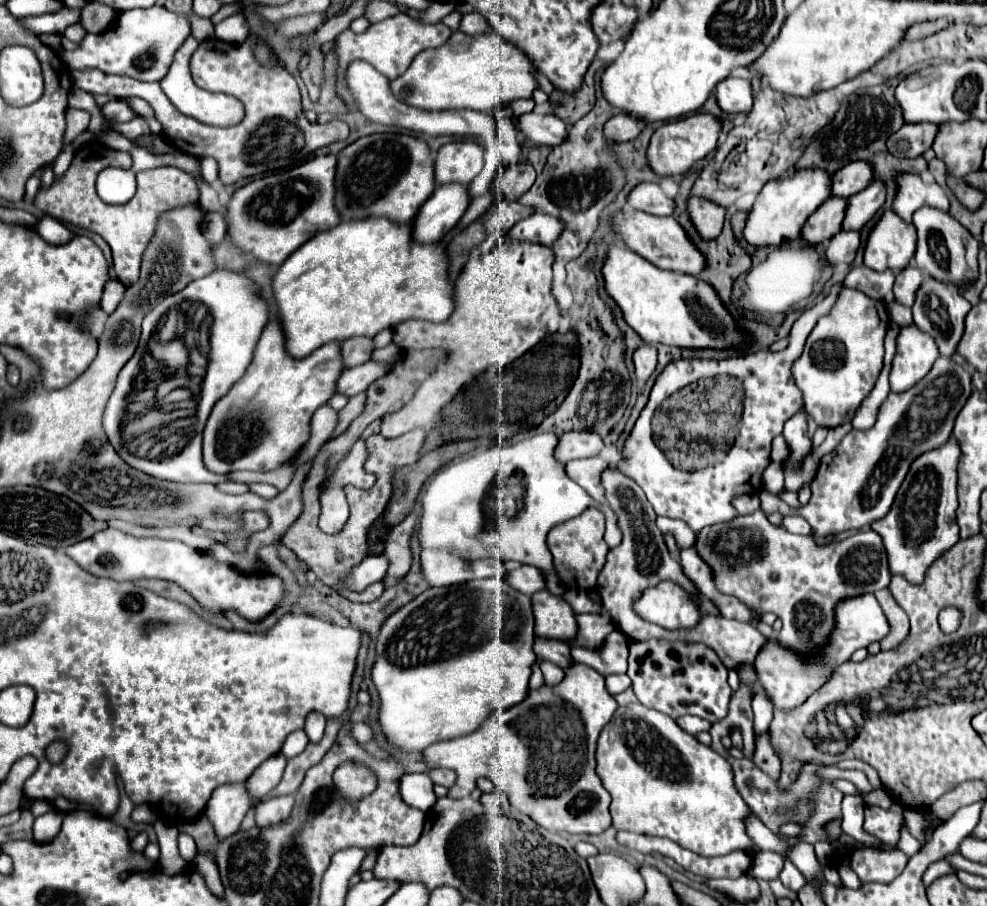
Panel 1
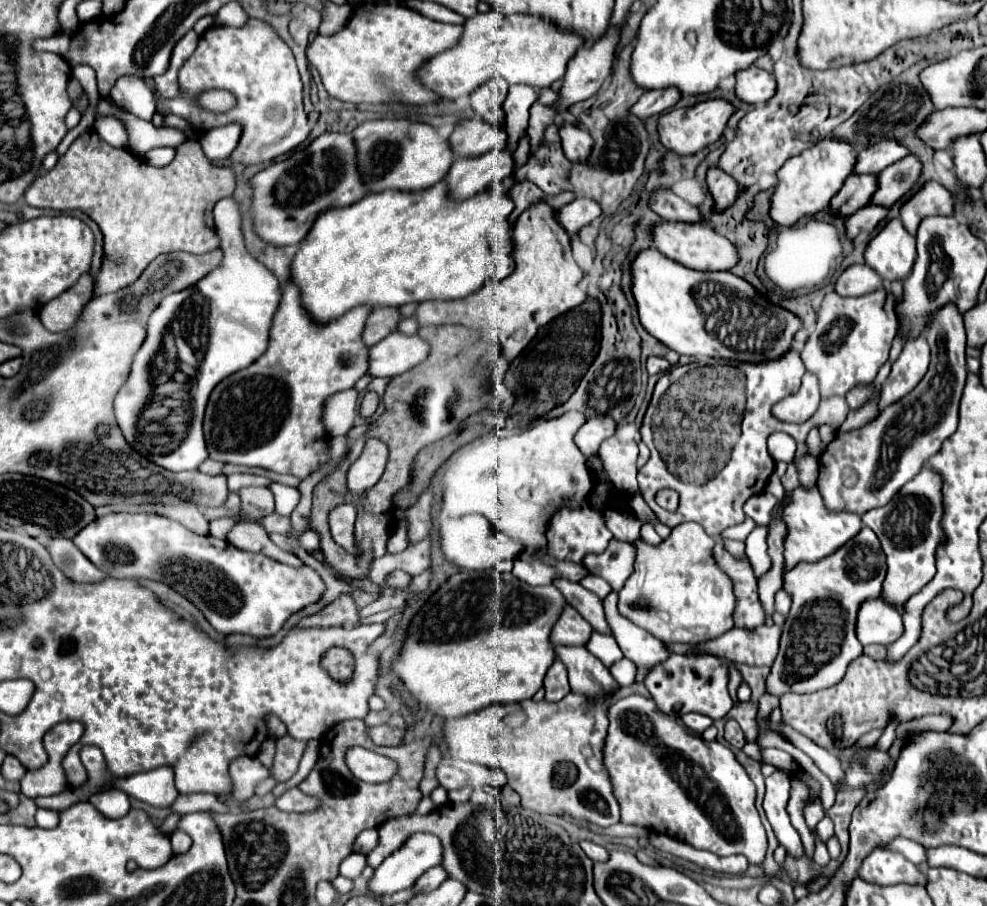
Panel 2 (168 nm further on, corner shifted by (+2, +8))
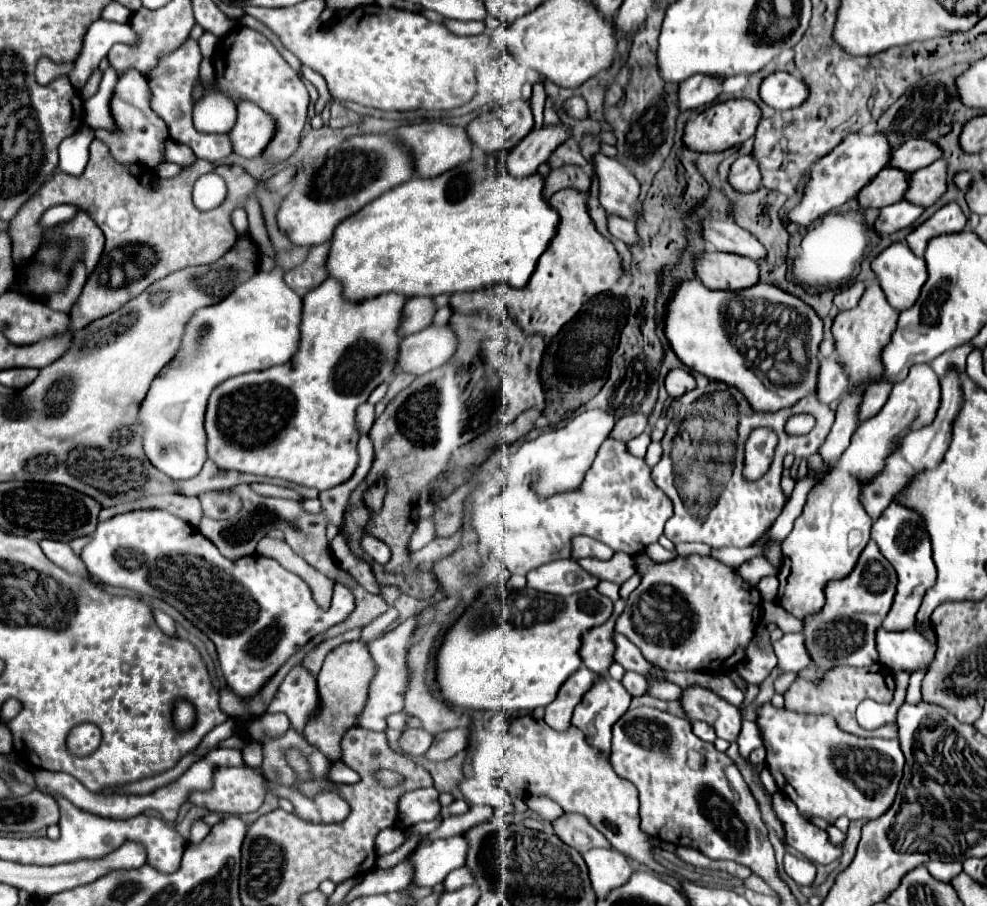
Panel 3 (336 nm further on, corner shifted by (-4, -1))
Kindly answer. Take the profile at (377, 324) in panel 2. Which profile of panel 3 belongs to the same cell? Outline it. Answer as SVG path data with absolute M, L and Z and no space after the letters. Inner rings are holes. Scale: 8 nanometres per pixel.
M411 298L405 304L403 310L403 322L401 322L401 332L405 336L415 334L429 326L435 316L435 302L433 298Z

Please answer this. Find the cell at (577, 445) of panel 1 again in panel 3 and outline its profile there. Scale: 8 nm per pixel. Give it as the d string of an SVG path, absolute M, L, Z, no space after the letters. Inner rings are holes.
M627 414L627 416L617 420L617 424L611 432L611 438L629 442L631 438L639 436L647 426L649 426L649 416L647 414Z

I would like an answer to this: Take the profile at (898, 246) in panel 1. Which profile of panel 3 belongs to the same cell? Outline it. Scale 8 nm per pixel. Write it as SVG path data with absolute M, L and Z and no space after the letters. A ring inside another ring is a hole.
M897 242L885 248L871 266L889 304L897 312L907 310L917 302L927 280L927 266L925 260L917 258L905 242Z

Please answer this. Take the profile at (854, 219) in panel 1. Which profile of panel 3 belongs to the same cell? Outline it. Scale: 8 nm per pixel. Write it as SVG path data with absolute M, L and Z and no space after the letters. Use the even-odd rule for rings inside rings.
M939 158L937 162L911 174L905 200L917 206L933 206L947 190L947 162Z

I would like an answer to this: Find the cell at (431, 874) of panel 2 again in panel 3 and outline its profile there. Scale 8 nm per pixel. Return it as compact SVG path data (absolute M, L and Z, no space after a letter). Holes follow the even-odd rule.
M463 866L459 870L453 870L447 878L445 878L445 890L457 890L463 888L467 884L473 884L473 874L469 874L469 868Z

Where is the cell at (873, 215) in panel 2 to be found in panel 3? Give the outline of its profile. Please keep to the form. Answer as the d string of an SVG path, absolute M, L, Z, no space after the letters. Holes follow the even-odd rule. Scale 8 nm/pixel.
M901 200L897 204L891 204L891 206L885 206L881 210L881 216L879 220L875 222L875 230L883 236L883 234L891 234L891 232L897 232L901 228L909 228L921 214L923 214L923 206L917 206L917 204L911 204L907 200Z

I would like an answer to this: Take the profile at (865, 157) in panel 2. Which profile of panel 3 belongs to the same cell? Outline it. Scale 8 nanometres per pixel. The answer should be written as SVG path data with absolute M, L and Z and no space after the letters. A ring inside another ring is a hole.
M913 138L893 152L891 166L897 166L903 172L911 174L923 166L933 164L939 158L941 158L941 148L935 142L929 142L923 138Z

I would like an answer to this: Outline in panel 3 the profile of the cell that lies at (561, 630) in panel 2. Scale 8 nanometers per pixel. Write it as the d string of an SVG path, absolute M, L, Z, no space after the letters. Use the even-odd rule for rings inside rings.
M619 598L613 603L613 614L607 624L597 626L583 636L583 646L581 646L583 664L597 674L605 674L609 666L615 662L615 642L613 641L615 620L625 606L626 601Z

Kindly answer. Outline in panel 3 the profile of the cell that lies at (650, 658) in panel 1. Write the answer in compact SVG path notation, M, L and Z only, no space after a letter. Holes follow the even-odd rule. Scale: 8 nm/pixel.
M701 686L687 688L681 696L681 702L689 720L703 720L715 728L719 738L737 742L741 732L741 714L733 704Z

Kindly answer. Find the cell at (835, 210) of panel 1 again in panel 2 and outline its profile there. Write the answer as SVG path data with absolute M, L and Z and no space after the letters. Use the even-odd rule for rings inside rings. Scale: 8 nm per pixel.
M851 175L843 183L841 191L831 199L829 209L837 217L849 217L869 203L875 189L877 189L877 175Z

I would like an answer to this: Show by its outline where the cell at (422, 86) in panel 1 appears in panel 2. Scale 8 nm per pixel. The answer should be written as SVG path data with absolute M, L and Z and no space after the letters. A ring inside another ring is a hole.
M491 9L489 13L477 13L467 19L457 45L427 59L417 69L417 79L441 99L467 97L495 77L503 77L511 85L523 83L533 89L543 89L563 77L569 57L581 47L579 41L579 37L555 29L555 25L539 17L501 15Z

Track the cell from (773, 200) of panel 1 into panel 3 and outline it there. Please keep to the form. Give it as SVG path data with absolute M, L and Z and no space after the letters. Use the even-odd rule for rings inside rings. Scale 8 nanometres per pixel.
M849 134L833 152L821 158L815 166L811 166L809 182L805 188L805 196L797 208L789 212L789 220L801 226L809 226L813 220L829 214L831 210L841 208L847 200L855 198L863 186L867 186L889 162L891 162L891 146L885 134Z

